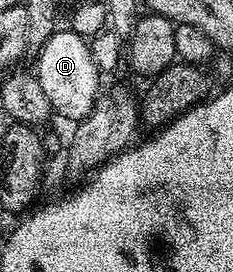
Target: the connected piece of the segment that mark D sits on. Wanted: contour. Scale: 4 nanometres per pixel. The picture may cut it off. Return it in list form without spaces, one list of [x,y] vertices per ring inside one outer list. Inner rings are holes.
[[[56,30],[35,57],[34,74],[42,86],[42,94],[50,98],[50,106],[57,117],[65,116],[71,122],[84,120],[94,110],[101,95],[102,73],[94,62],[89,41],[71,30]]]

